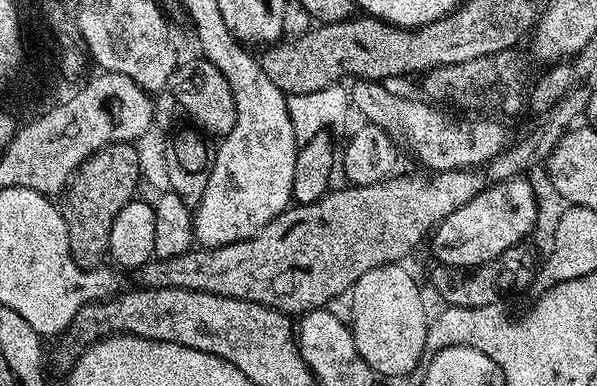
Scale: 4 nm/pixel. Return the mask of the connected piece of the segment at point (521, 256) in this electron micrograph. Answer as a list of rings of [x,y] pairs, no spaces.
[[[520,244],[509,248],[501,256],[471,269],[435,268],[439,270],[432,272],[431,282],[447,306],[481,308],[502,303],[503,290],[526,291],[536,274],[537,261],[525,247],[526,245]]]

